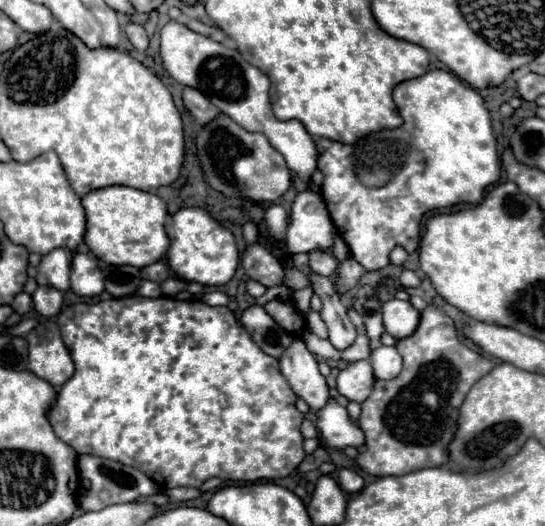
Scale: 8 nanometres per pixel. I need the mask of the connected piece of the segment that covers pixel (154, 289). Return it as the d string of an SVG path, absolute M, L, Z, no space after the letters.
M142 280L137 290L137 295L142 297L157 298L162 295L161 287L150 280Z

